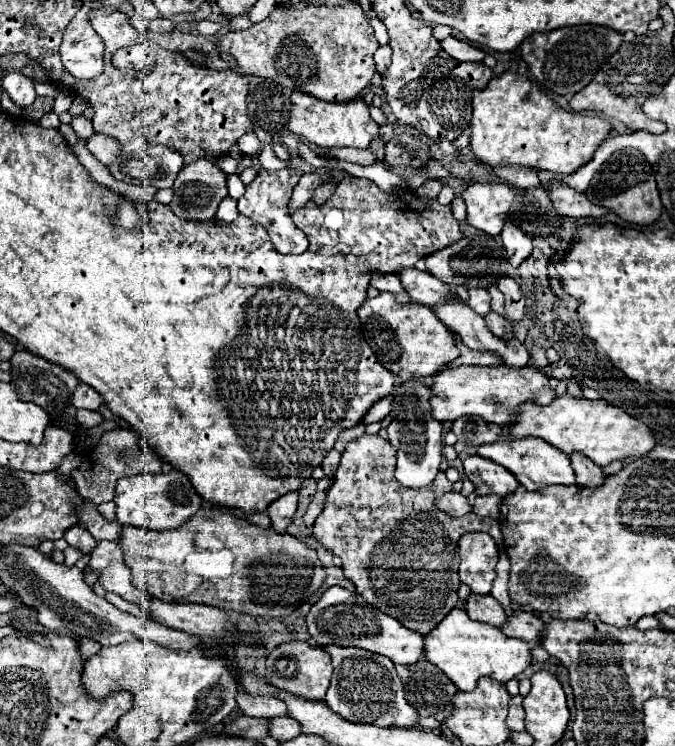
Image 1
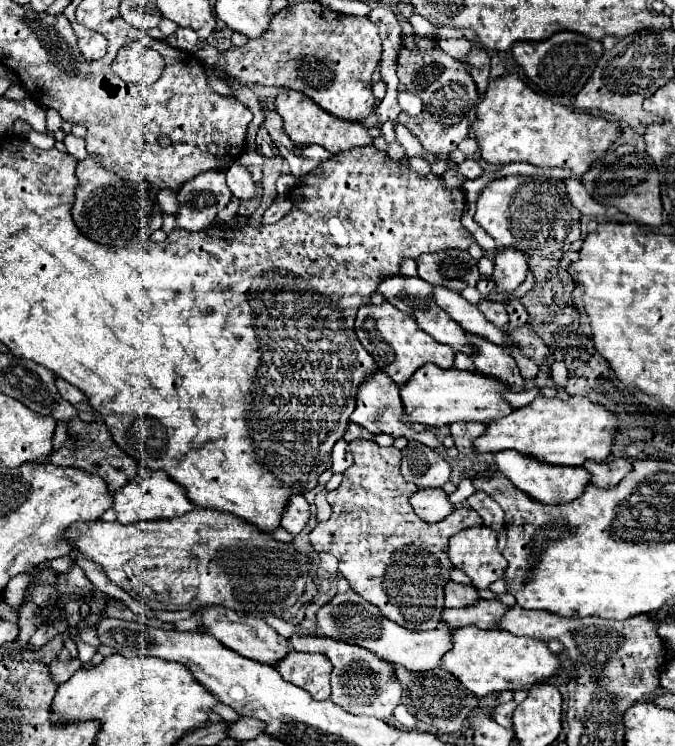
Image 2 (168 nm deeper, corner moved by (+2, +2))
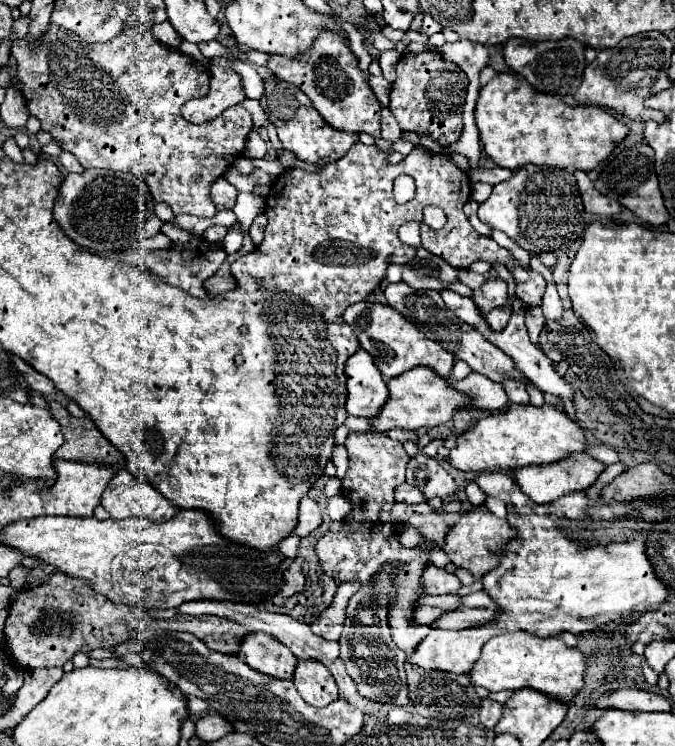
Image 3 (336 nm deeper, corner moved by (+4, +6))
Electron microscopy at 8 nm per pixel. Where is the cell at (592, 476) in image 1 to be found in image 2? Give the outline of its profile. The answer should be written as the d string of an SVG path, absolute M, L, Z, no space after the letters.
M617 457L611 463L595 463L595 461L587 461L585 469L591 473L591 483L595 487L615 487L619 485L619 481L623 481L623 477L627 477L627 473L631 473L631 463L623 457Z

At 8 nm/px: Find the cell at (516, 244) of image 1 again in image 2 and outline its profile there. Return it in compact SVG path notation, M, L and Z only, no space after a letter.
M517 249L497 251L497 257L493 263L495 263L495 269L493 269L491 277L499 291L511 293L523 283L525 271L527 271L527 261L521 251L517 251Z

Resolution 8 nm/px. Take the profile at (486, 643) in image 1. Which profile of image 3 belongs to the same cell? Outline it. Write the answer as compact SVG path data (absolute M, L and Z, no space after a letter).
M509 631L491 637L491 647L483 647L479 661L473 665L469 677L473 685L485 687L489 691L503 689L523 689L531 687L543 691L561 701L573 699L583 687L585 657L581 651L567 647L557 637L537 637L527 631Z

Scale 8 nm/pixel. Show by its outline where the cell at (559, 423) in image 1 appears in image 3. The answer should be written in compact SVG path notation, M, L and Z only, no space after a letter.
M545 403L543 407L535 405L511 405L505 413L493 413L483 417L481 421L475 423L475 427L469 433L463 433L457 437L457 447L451 449L449 453L449 463L461 471L485 471L491 467L501 467L501 469L515 469L515 467L525 467L525 465L549 465L563 461L575 453L585 453L587 449L587 439L583 433L583 427L577 423L577 419L563 409Z

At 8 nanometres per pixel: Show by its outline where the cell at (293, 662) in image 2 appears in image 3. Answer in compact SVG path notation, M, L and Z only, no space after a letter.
M299 659L293 673L293 683L299 695L313 707L325 707L335 701L337 685L325 665L315 659Z

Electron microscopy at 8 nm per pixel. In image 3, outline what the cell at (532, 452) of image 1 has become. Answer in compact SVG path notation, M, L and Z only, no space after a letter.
M583 453L581 457L577 457L577 461L561 461L561 465L529 465L525 467L515 467L513 475L515 475L515 483L521 487L521 491L535 503L549 503L555 501L567 493L573 491L583 491L587 487L591 487L597 477L601 475L601 471L605 469L603 463L595 461L593 457L589 457L587 453Z

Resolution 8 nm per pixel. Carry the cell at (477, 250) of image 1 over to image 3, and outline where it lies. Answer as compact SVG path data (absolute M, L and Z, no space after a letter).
M419 249L413 261L405 265L403 281L407 285L413 285L413 289L443 291L451 283L459 281L459 271L461 269L453 269L453 265L449 265L443 257Z

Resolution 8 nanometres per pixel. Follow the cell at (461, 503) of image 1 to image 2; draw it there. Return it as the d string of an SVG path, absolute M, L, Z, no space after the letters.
M417 489L409 497L409 503L413 505L415 513L427 523L437 523L453 511L453 505L449 503L443 489Z

